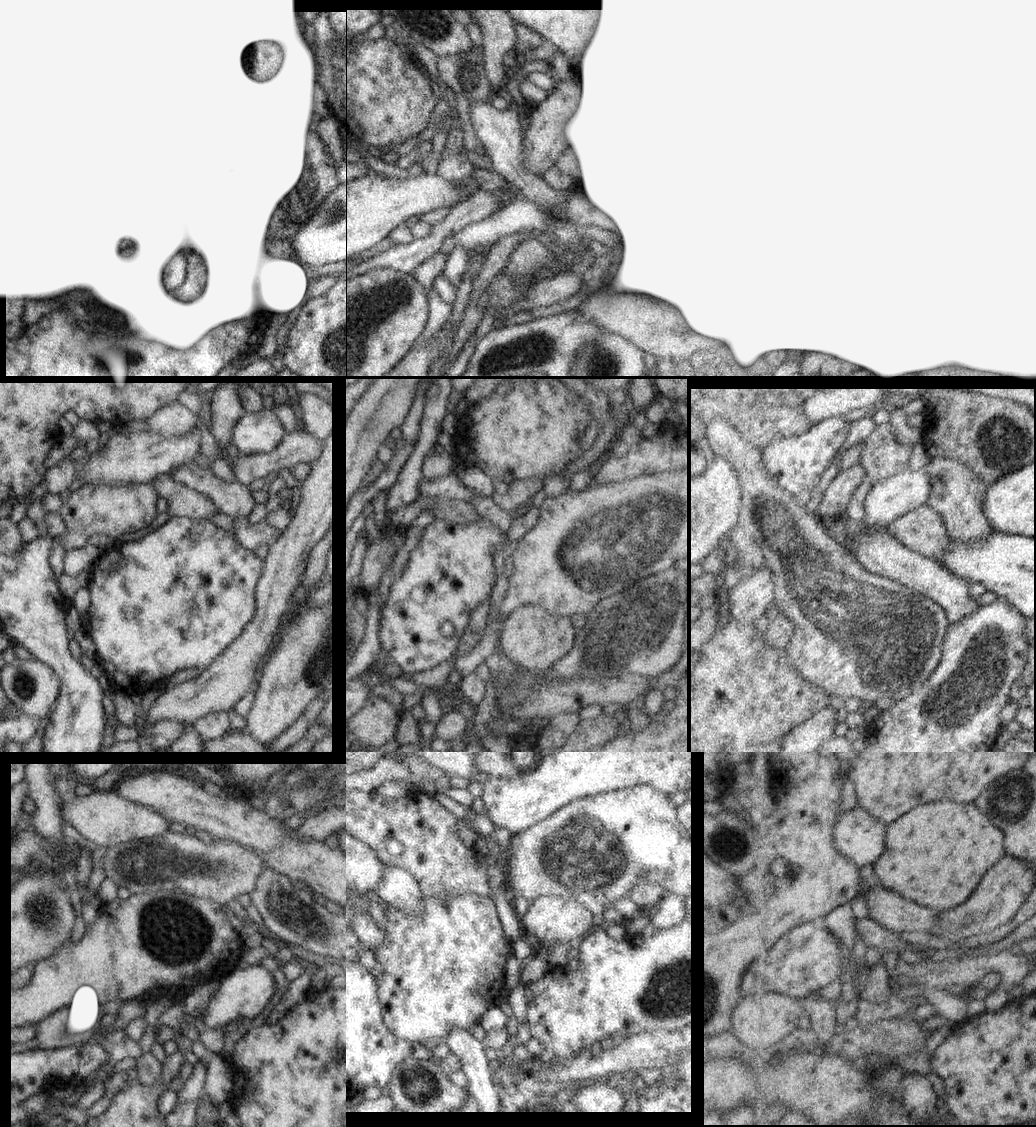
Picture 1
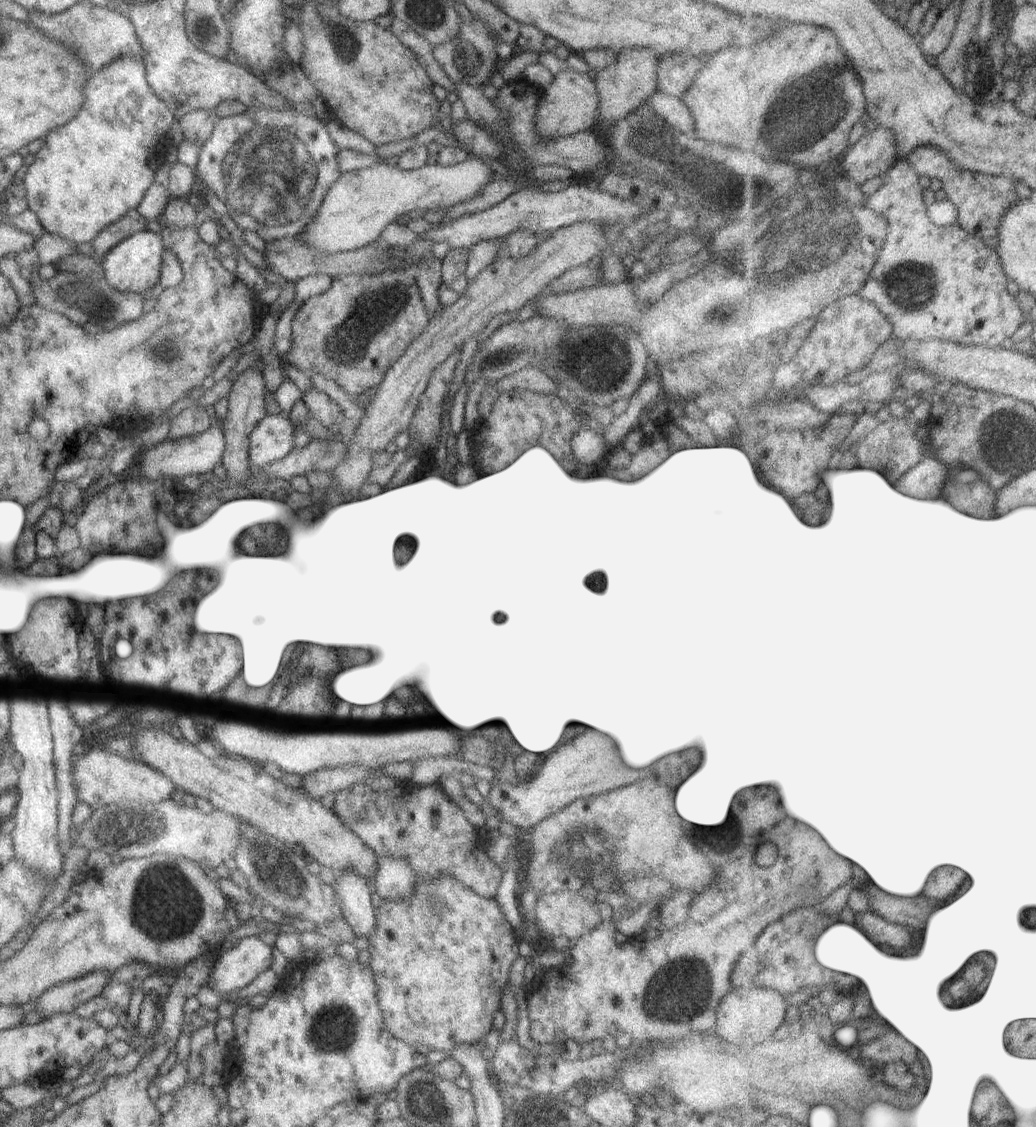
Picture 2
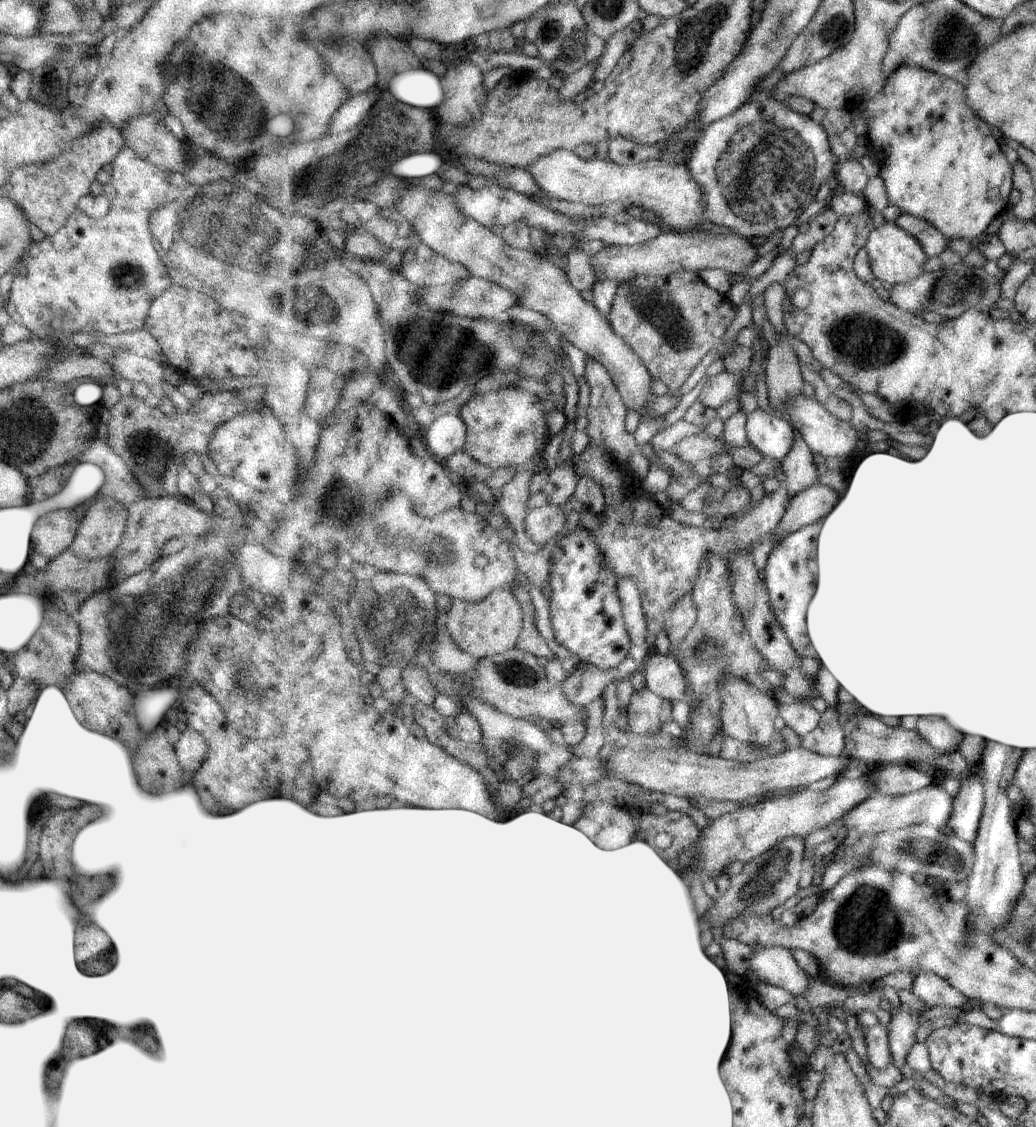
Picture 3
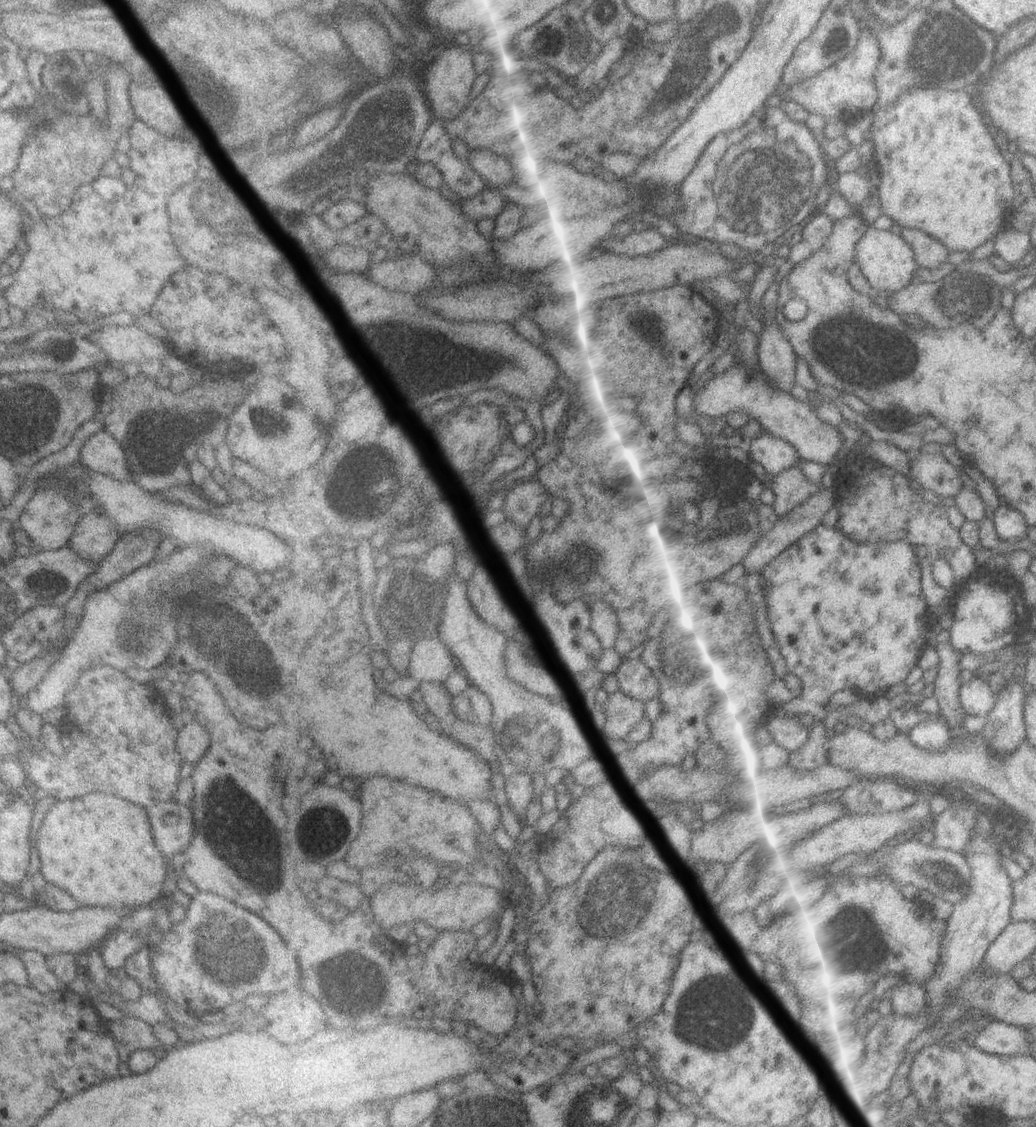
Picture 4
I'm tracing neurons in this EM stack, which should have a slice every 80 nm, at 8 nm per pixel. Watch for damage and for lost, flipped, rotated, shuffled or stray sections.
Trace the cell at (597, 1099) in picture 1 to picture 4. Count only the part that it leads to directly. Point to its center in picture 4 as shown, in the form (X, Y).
(409, 1112)

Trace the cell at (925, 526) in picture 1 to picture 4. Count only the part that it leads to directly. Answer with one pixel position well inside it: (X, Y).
(93, 536)

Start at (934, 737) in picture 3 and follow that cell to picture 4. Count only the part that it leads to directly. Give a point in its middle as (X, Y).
(933, 736)

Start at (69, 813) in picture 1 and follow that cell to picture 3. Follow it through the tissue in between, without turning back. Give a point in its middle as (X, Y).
(931, 806)

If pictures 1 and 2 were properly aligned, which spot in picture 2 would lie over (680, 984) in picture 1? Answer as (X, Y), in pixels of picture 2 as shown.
(680, 990)

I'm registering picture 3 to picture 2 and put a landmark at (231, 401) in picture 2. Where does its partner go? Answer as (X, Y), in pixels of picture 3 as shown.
(804, 391)

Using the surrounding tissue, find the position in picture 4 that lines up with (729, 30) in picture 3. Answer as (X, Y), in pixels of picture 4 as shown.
(728, 39)

